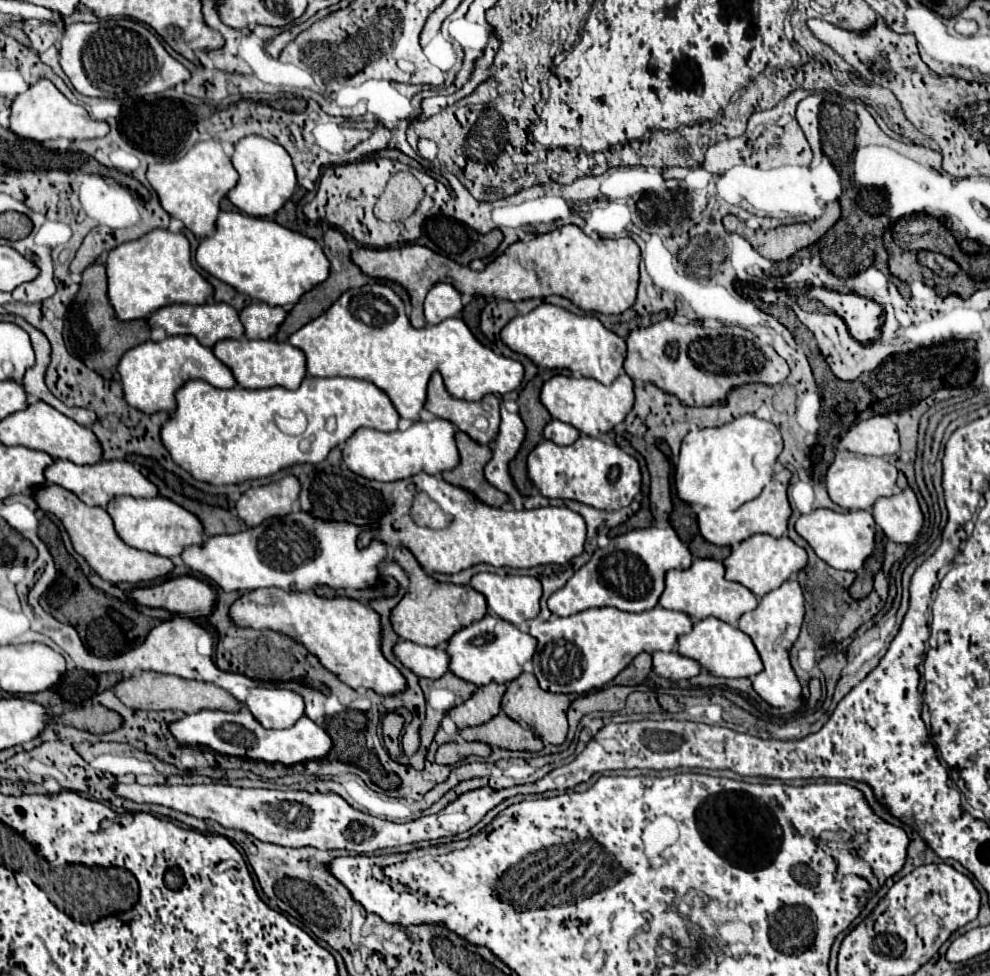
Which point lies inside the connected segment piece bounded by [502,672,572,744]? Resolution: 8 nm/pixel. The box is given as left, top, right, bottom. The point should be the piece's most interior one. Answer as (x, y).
(524, 701)

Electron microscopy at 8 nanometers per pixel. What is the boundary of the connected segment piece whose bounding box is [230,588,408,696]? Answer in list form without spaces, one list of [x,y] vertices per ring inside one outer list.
[[[260,588],[244,594],[230,608],[236,626],[256,630],[276,630],[304,644],[308,652],[320,658],[324,668],[334,672],[354,690],[374,690],[380,696],[396,696],[408,688],[402,672],[382,654],[380,614],[352,598],[320,598],[314,592],[296,592],[280,588]]]

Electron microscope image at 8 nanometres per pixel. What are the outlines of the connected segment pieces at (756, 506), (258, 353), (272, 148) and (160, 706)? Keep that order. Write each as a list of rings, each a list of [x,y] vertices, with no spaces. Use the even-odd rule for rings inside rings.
[[[782,468],[780,472],[776,472],[772,476],[770,484],[764,486],[764,490],[758,498],[742,504],[736,512],[718,512],[718,510],[712,510],[712,508],[700,508],[698,514],[696,514],[700,534],[716,546],[736,546],[742,540],[750,538],[752,534],[770,534],[774,538],[784,536],[786,530],[788,530],[788,518],[792,514],[792,508],[790,508],[788,498],[786,498],[790,476],[792,476],[790,470]]]
[[[220,340],[214,348],[214,354],[220,362],[224,362],[240,386],[244,388],[272,388],[284,386],[296,390],[306,376],[306,356],[300,348],[294,348],[288,342],[276,340]]]
[[[246,136],[246,138],[242,138],[236,144],[232,164],[238,170],[240,180],[238,180],[236,188],[230,190],[228,198],[244,214],[270,218],[294,194],[296,172],[294,172],[294,166],[292,166],[292,158],[288,156],[288,152],[280,144],[276,144],[272,140],[266,140],[262,136]]]
[[[142,672],[130,678],[124,678],[116,688],[116,696],[130,708],[140,710],[176,710],[184,714],[194,714],[200,710],[222,710],[222,712],[238,712],[242,704],[232,698],[226,690],[212,682],[198,682],[198,680],[186,680],[176,678],[170,674],[158,674],[158,672]]]

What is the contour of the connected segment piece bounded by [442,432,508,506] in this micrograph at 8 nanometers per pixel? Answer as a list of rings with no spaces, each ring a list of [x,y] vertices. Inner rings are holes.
[[[456,432],[456,444],[460,450],[460,464],[454,470],[444,472],[442,474],[444,480],[454,486],[468,488],[470,492],[476,494],[476,498],[480,498],[490,506],[506,504],[508,496],[496,490],[494,486],[490,486],[484,478],[484,466],[492,458],[492,450],[468,438],[468,434],[464,432]]]

